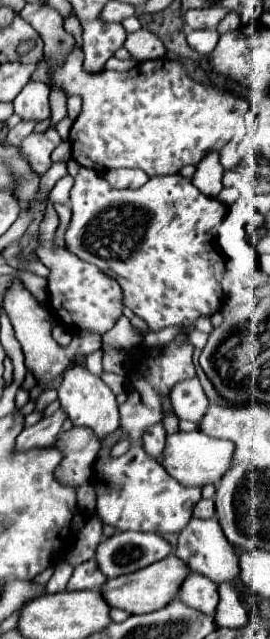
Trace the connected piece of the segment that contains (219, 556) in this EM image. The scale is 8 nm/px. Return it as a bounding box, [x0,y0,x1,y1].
[174,517,252,599]

